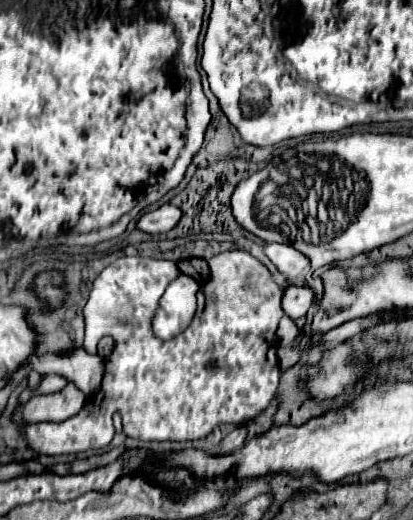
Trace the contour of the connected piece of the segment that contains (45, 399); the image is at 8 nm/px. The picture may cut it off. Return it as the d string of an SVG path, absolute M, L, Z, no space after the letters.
M67 384L61 392L47 394L47 396L33 396L19 412L17 420L23 422L65 422L67 418L73 418L79 414L87 404L85 394L75 386Z

